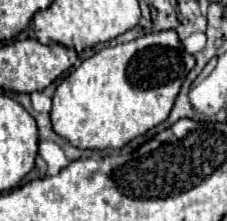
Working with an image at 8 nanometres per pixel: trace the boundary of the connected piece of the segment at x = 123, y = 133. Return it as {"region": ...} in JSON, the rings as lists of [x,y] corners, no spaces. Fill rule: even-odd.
{"region":[[[173,29],[149,33],[123,45],[105,47],[93,57],[85,59],[55,89],[51,107],[53,131],[79,149],[119,149],[167,119],[179,87],[193,65],[195,59],[181,47],[181,41]]]}

